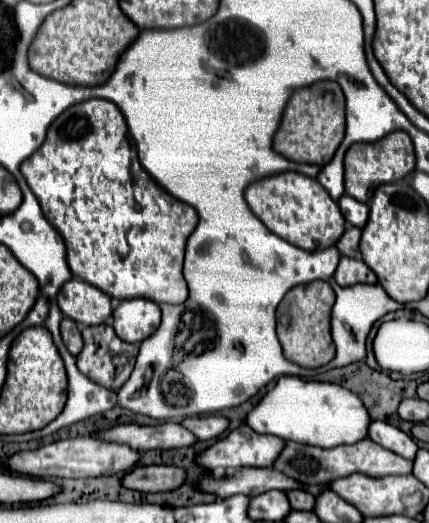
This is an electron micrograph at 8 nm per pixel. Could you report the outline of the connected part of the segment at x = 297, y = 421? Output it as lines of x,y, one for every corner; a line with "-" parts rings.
281,377
247,415
247,425
261,435
275,435
305,445
321,445
321,449
353,445
367,439
369,421
371,417
363,401
353,391
335,383
303,381
299,377

